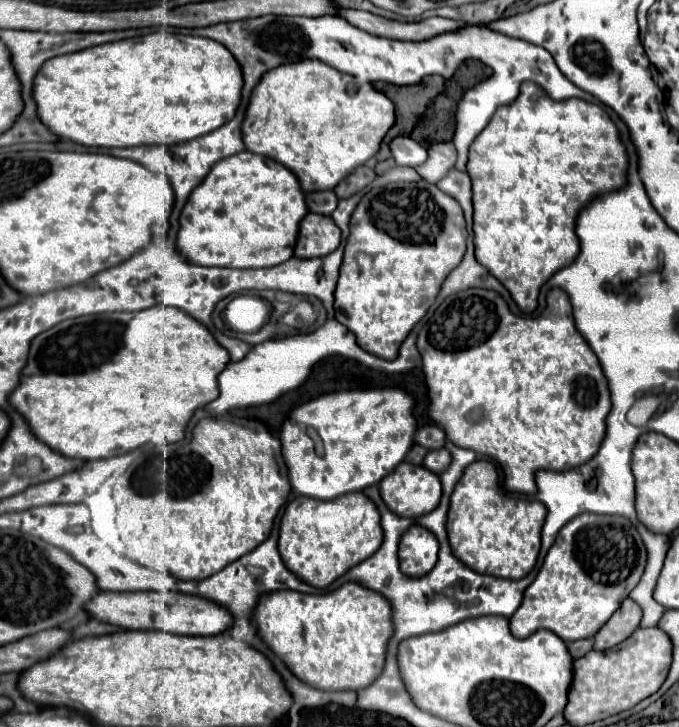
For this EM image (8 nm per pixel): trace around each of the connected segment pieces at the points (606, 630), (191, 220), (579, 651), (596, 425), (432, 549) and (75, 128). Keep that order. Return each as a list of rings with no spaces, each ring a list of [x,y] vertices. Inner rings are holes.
[[[624,599],[620,609],[608,619],[608,623],[596,633],[594,649],[610,649],[628,639],[642,621],[642,609],[632,599]]]
[[[242,151],[218,161],[204,181],[192,191],[180,215],[176,245],[190,263],[204,267],[274,267],[294,255],[298,227],[306,213],[308,207],[304,201],[304,191],[300,191],[300,181],[290,169],[266,155]]]
[[[592,639],[572,641],[572,643],[568,643],[568,651],[572,653],[574,659],[580,659],[580,657],[584,657],[588,651],[592,651]]]
[[[466,289],[460,291],[452,297],[448,297],[434,313],[434,317],[420,329],[418,333],[418,351],[422,353],[422,367],[424,367],[424,375],[426,375],[426,385],[428,385],[428,397],[430,397],[430,417],[440,423],[446,431],[446,437],[464,447],[464,449],[472,449],[478,455],[486,455],[492,457],[494,461],[498,461],[504,469],[504,487],[506,491],[516,491],[516,493],[536,493],[536,483],[534,483],[534,475],[540,469],[548,469],[548,471],[566,471],[566,469],[574,469],[584,465],[586,461],[590,461],[594,457],[594,453],[600,449],[600,443],[606,435],[606,417],[612,409],[612,401],[610,401],[610,389],[608,389],[608,379],[602,373],[602,367],[598,363],[598,357],[594,355],[594,351],[586,345],[584,337],[578,333],[578,329],[574,327],[574,317],[572,317],[572,305],[568,301],[568,295],[562,289],[552,289],[548,295],[548,305],[542,311],[542,315],[538,317],[518,317],[514,315],[506,301],[502,299],[500,293],[490,291],[490,289]],[[472,409],[480,409],[482,411],[482,419],[480,423],[470,423],[466,419],[466,415]]]
[[[412,525],[400,541],[400,571],[412,577],[430,573],[438,559],[438,539],[422,525]]]
[[[158,31],[142,37],[142,41],[124,39],[50,59],[34,79],[34,99],[44,125],[62,139],[88,147],[174,145],[202,137],[228,123],[238,111],[242,81],[240,63],[224,45],[206,37]]]

